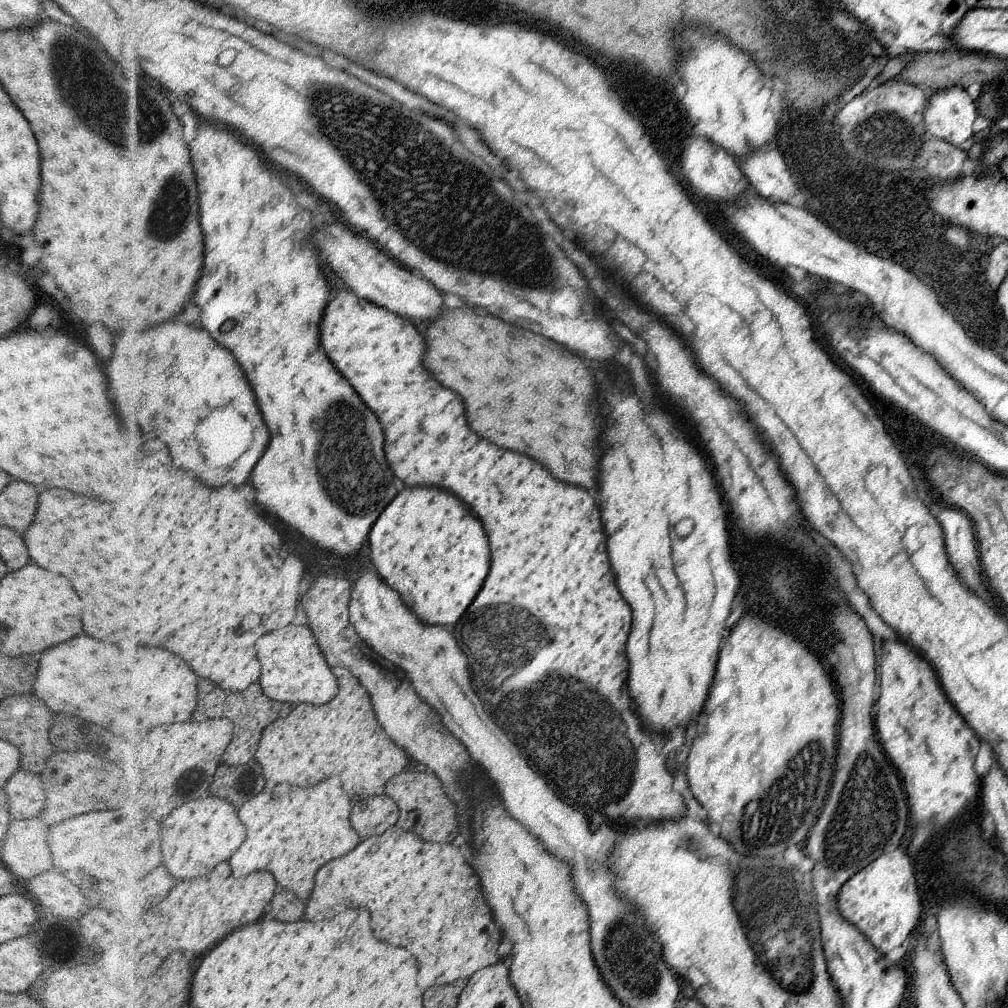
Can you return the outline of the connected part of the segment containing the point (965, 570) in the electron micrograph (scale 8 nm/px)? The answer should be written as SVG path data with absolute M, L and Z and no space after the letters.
M946 506L940 508L938 516L948 536L948 556L952 556L952 564L956 564L956 572L964 576L964 584L968 584L972 592L982 592L984 588L980 580L980 560L978 560L976 538L970 520L964 516L964 512Z

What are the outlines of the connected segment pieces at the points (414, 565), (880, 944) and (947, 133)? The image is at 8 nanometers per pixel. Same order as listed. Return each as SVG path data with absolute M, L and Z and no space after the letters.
M404 488L404 492L388 504L388 512L380 516L380 524L376 524L370 538L372 560L376 562L380 576L388 580L390 588L396 588L396 592L404 596L404 604L408 604L408 608L426 624L450 626L458 622L488 576L490 544L482 522L460 498L440 488Z
M900 849L880 855L851 876L840 888L838 900L839 913L856 925L883 954L902 945L916 928L922 912L912 860Z
M952 85L941 91L928 92L926 108L924 116L928 116L928 134L932 138L946 138L954 146L964 146L972 138L972 124L980 113L966 88Z

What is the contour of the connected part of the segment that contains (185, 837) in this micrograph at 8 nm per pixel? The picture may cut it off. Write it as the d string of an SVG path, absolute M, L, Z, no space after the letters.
M208 794L198 800L192 800L179 806L163 822L163 847L165 854L166 870L176 879L195 879L206 876L216 870L216 867L223 862L230 861L231 858L243 847L248 840L247 824L242 820L239 809L232 806L230 801Z

